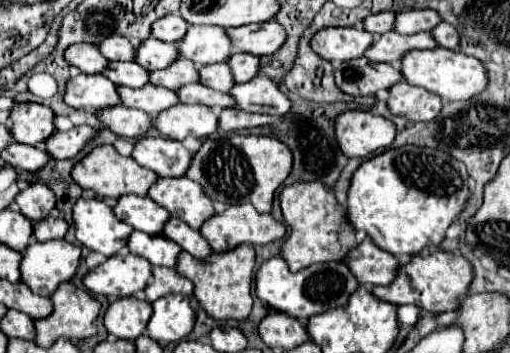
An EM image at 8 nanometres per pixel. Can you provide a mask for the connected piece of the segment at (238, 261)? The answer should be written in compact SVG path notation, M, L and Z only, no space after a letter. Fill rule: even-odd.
M237 246L235 250L223 254L211 254L203 260L193 258L187 252L181 252L177 258L177 272L189 278L195 284L195 298L201 308L215 320L245 320L253 308L251 280L255 268L255 250L253 246Z

